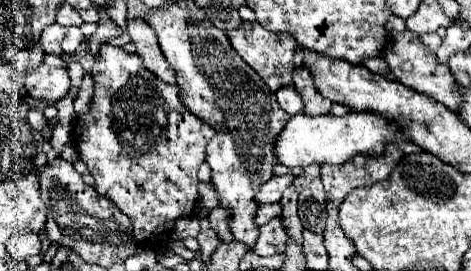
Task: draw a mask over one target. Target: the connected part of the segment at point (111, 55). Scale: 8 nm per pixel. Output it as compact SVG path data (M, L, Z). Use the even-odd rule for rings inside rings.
M100 45L100 53L92 67L94 97L90 111L78 117L80 133L76 137L76 149L94 177L94 189L98 195L108 197L130 221L136 243L150 243L154 237L166 237L174 221L188 217L198 207L198 167L204 163L204 151L214 137L214 127L192 115L178 97L178 85L168 85L152 75L134 53L126 53L122 47Z

